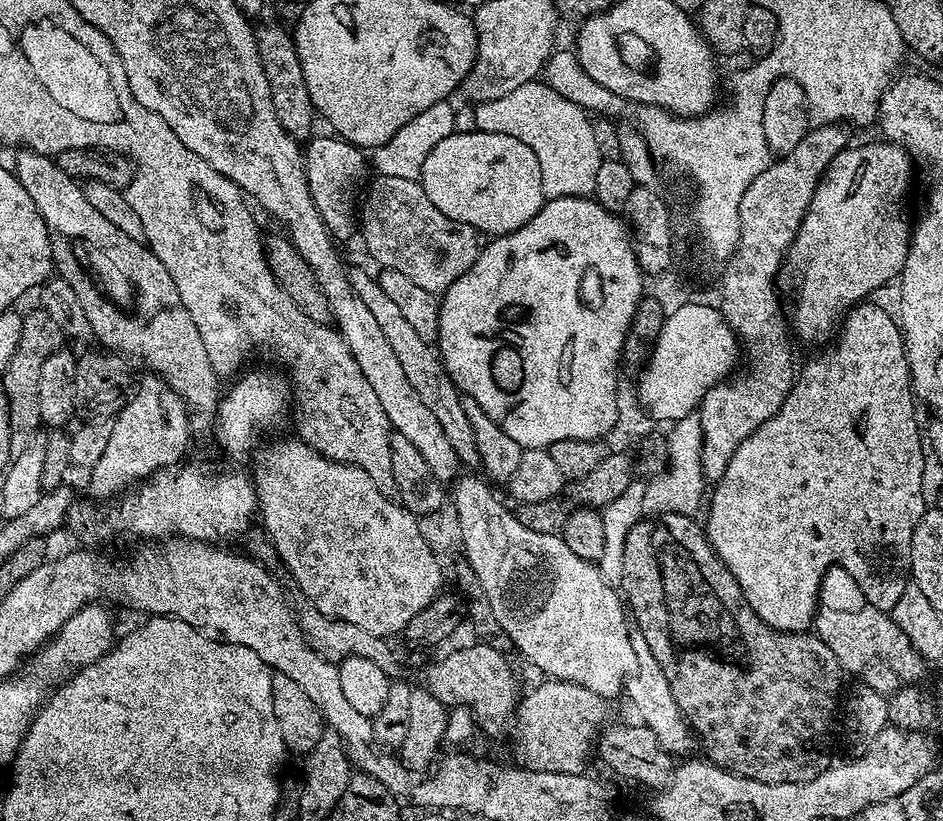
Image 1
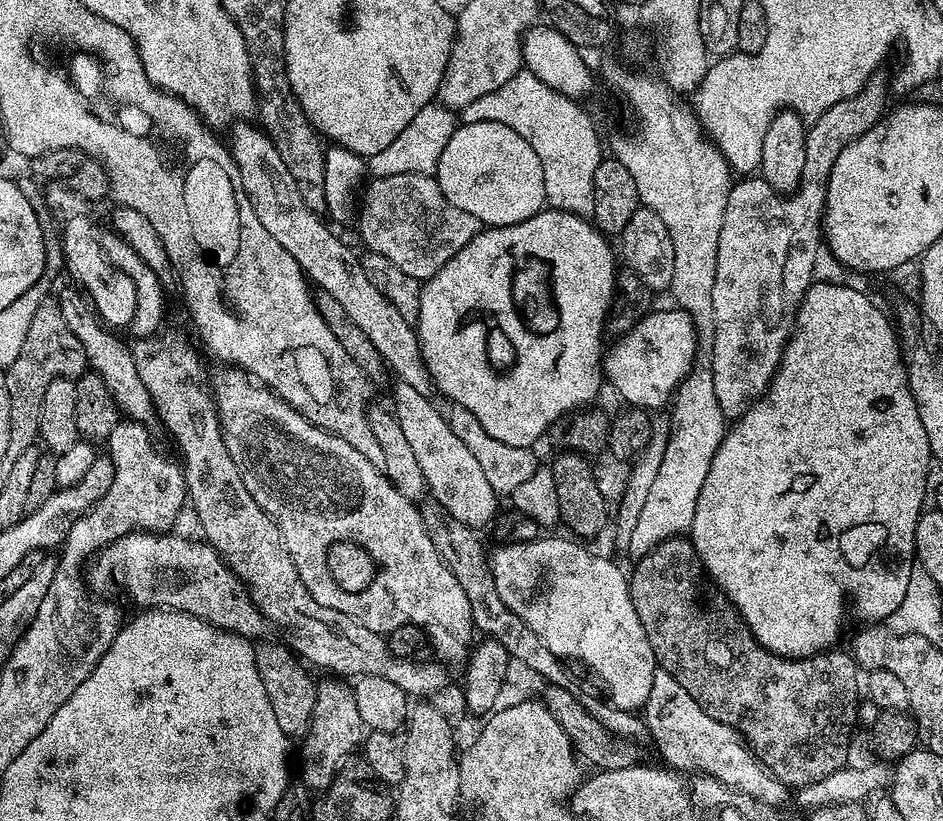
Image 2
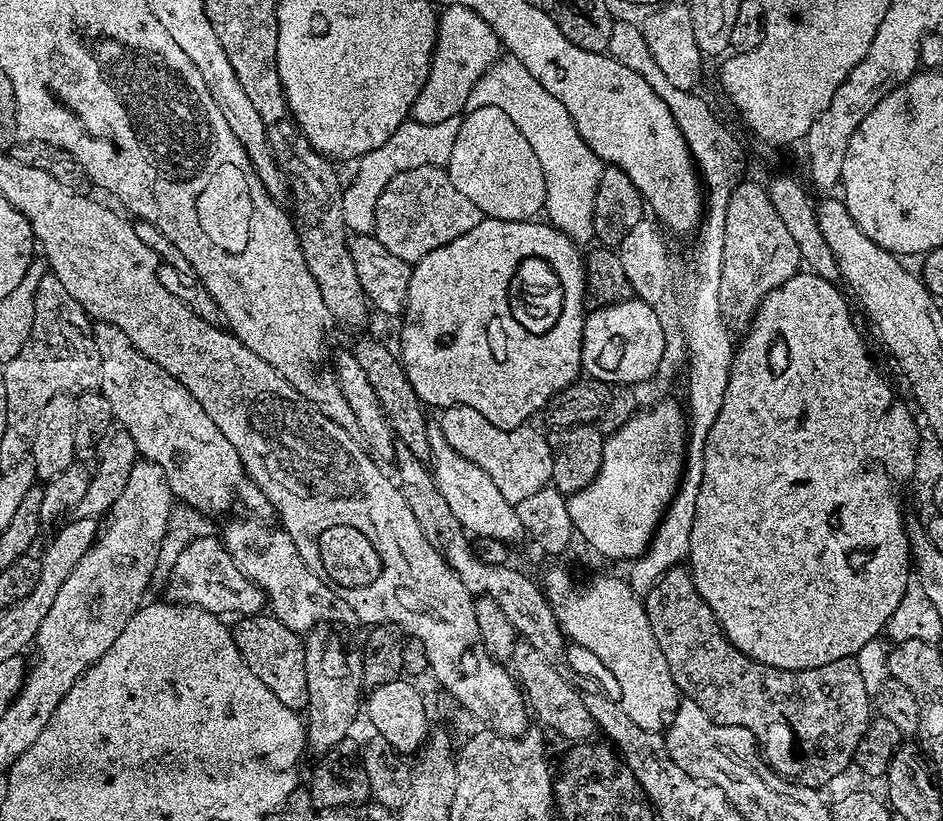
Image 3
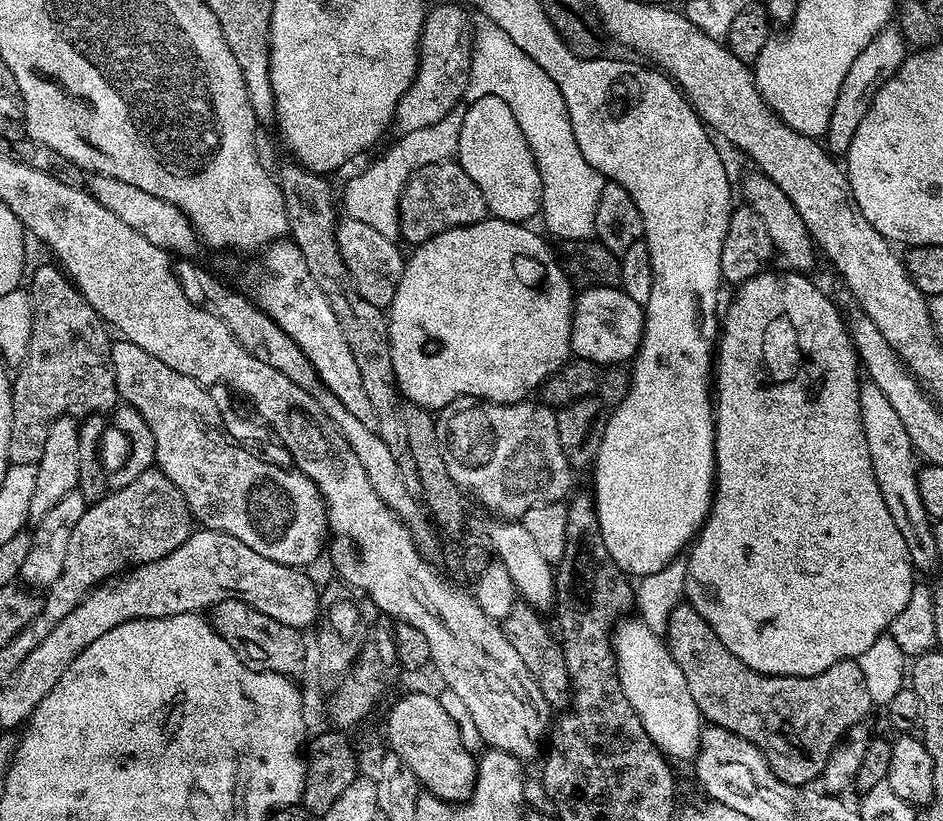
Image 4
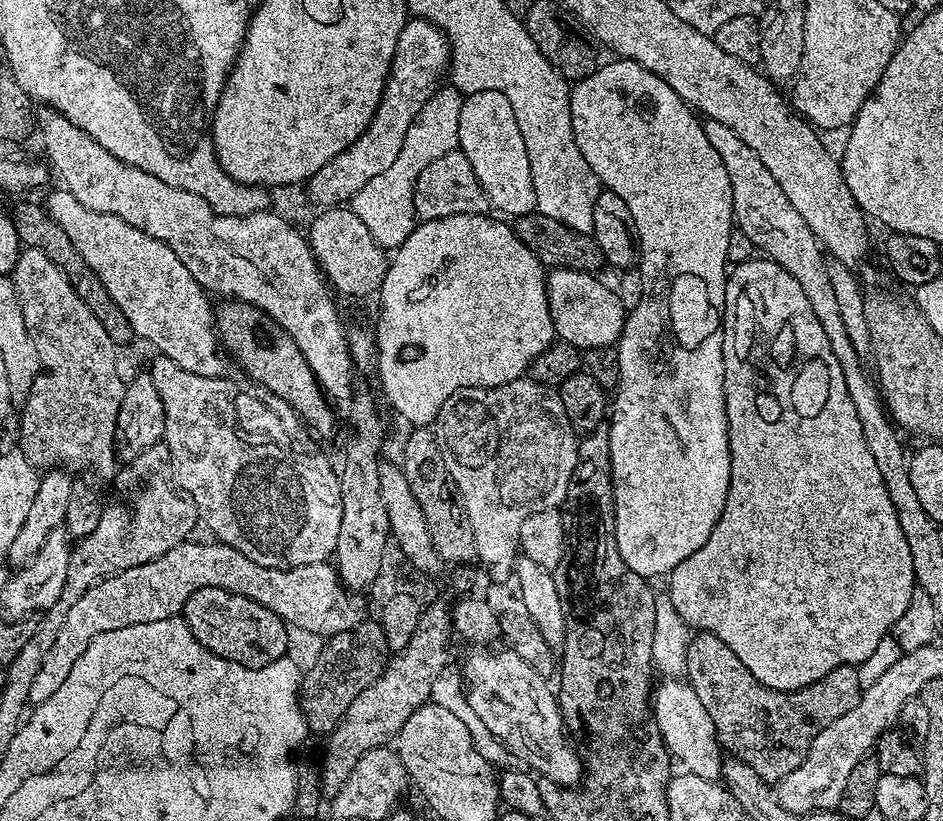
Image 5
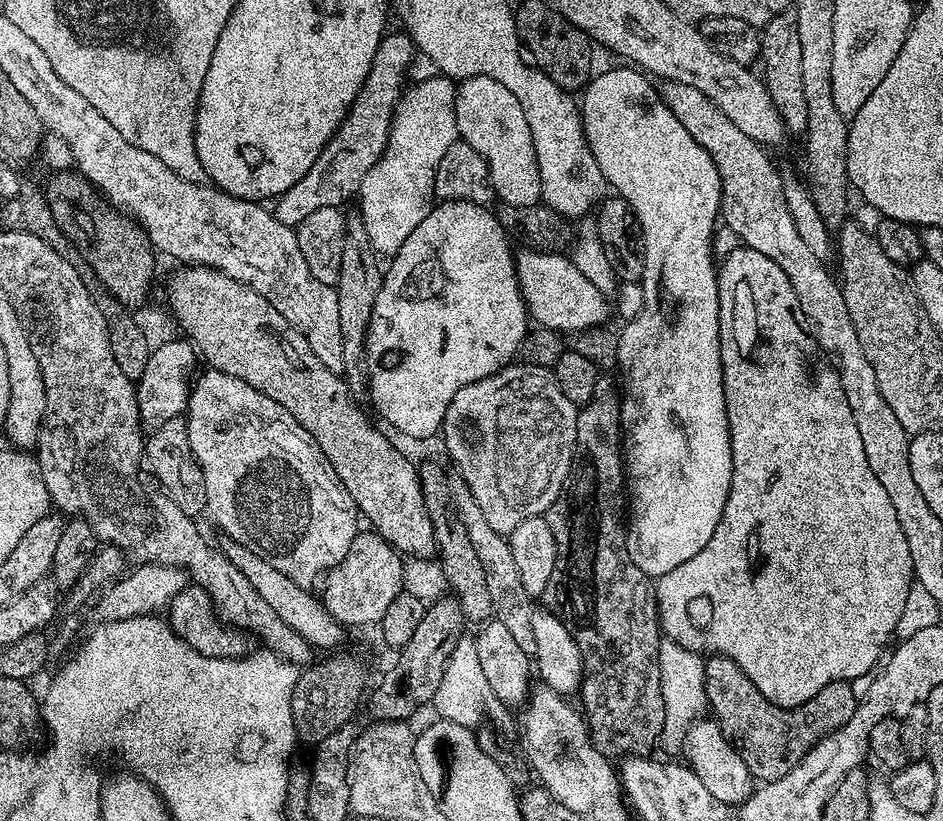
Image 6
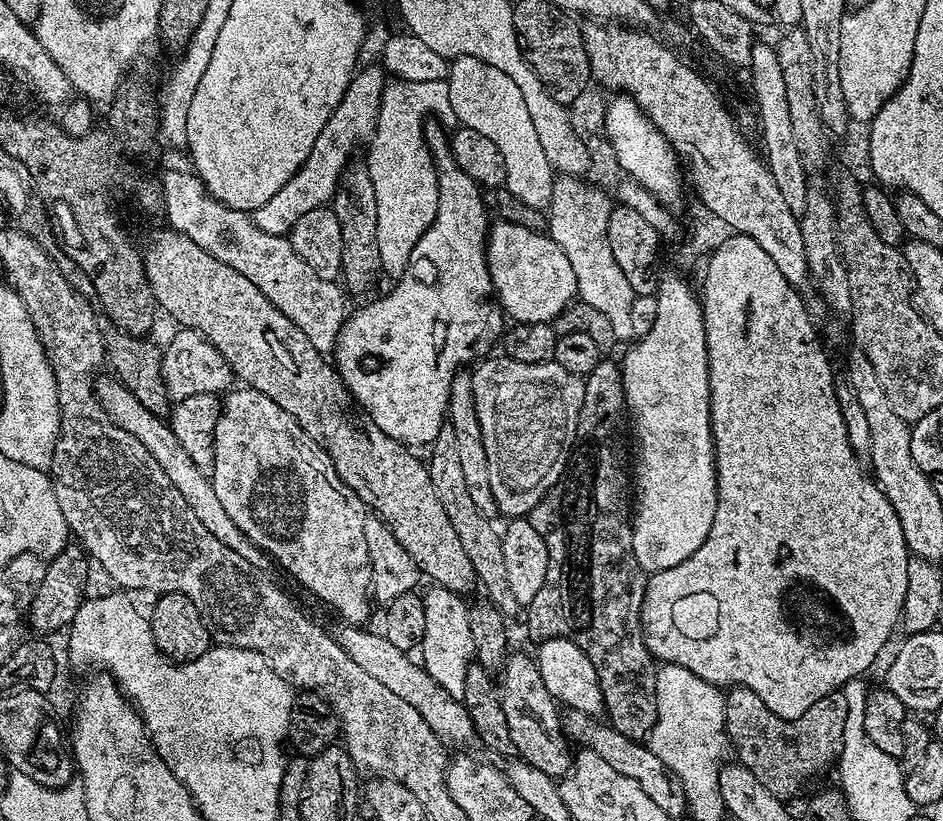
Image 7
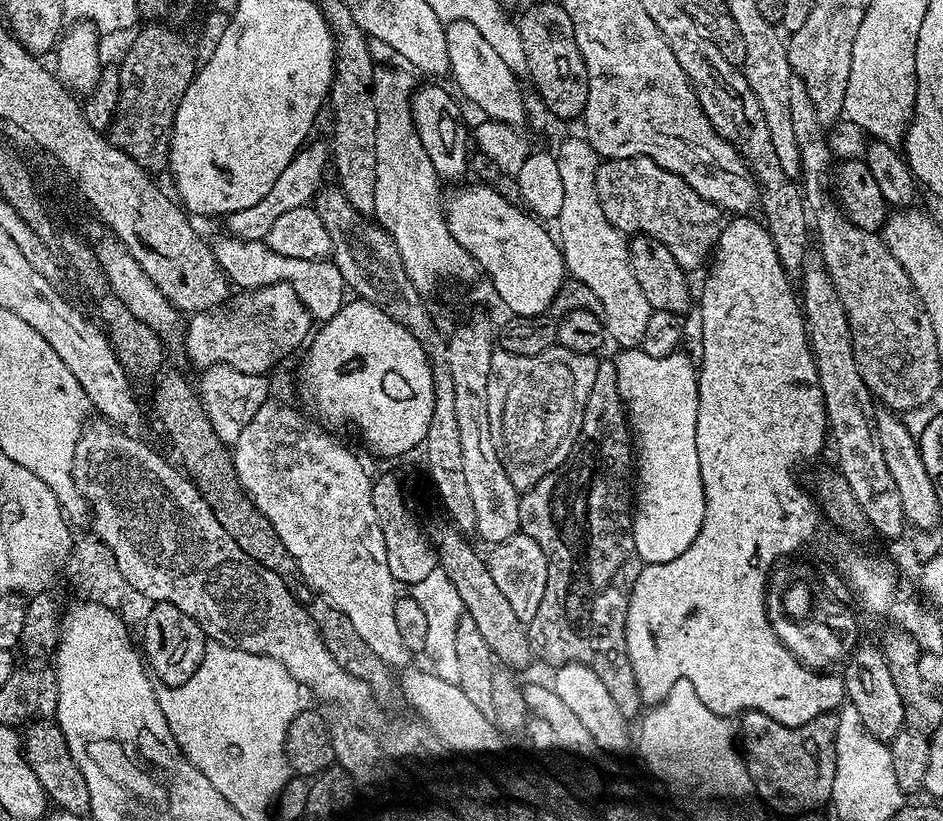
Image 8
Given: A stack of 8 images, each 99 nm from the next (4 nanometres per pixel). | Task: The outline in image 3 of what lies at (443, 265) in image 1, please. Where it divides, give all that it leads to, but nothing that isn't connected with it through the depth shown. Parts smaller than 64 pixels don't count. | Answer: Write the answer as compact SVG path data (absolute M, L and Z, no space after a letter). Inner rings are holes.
M434 165L419 166L417 169L400 172L382 190L382 198L378 198L376 207L376 231L374 233L378 242L390 250L390 254L395 254L397 258L402 258L410 266L417 264L430 250L438 250L438 246L446 246L446 242L454 242L454 238L462 238L466 230L474 230L478 226L482 214L462 190L450 182L450 174L447 167L436 167Z

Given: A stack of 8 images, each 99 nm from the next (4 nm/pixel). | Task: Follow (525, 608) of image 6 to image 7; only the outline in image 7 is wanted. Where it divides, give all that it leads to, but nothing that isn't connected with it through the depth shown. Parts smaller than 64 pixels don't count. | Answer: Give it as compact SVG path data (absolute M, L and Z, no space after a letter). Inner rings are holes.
M451 426L438 430L438 438L430 445L432 457L426 460L426 467L430 474L430 482L434 482L434 491L442 501L450 526L458 533L462 541L462 550L466 550L466 558L470 558L470 566L474 566L479 587L488 591L487 599L500 611L505 618L521 615L522 606L514 593L508 589L506 580L506 558L502 558L501 533L496 532L493 521L485 516L478 506L474 506L474 498L470 498L470 490L466 490L466 474L462 474L462 461L458 455L458 434Z

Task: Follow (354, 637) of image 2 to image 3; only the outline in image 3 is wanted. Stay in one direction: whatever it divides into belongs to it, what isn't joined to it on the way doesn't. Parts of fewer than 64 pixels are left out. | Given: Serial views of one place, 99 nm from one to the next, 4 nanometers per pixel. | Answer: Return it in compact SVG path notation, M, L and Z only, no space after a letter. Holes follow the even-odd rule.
M232 520L225 526L222 539L241 571L265 592L271 615L286 626L290 626L290 630L307 634L316 625L333 619L331 616L335 614L336 608L338 609L338 601L332 592L332 587L324 582L324 577L302 558L298 546L294 546L290 534L285 532L283 527L275 527L271 528L270 525L263 524L260 520Z

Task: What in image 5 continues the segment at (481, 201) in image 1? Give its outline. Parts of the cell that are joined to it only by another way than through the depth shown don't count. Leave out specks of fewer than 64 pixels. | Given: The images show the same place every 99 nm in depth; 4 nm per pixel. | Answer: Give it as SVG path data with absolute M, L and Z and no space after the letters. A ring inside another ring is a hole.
M498 90L470 92L463 97L461 116L458 118L459 151L470 158L482 190L486 190L489 205L497 213L523 214L536 211L534 178L530 178L530 157L526 155L526 142L518 130L512 103Z

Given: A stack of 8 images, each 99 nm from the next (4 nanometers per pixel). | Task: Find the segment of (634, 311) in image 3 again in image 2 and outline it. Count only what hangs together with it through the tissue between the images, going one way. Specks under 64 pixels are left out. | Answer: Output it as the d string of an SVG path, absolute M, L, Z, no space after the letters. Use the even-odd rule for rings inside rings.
M671 306L665 312L653 310L636 321L628 329L626 335L620 334L615 338L616 344L609 343L602 361L602 376L616 387L616 392L625 401L625 405L645 410L664 410L669 407L670 401L675 397L677 388L687 378L689 372L697 363L696 359L697 325L693 317L676 306Z

